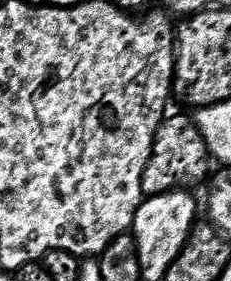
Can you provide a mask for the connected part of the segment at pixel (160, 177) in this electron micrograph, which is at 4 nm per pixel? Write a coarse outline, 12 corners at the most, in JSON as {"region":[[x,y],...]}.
{"region":[[167,116],[142,191],[186,191],[211,176],[195,118]]}

